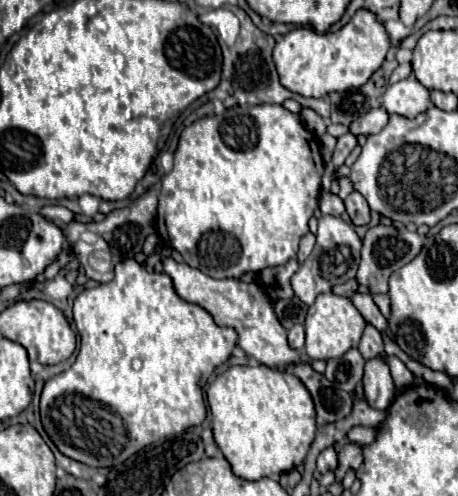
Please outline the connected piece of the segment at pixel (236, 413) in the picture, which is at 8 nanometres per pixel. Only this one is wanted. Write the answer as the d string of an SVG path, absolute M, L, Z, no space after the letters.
M232 366L210 384L206 398L212 412L214 440L236 476L244 480L276 478L304 462L316 436L316 412L310 392L292 372L276 372L274 368L264 366Z

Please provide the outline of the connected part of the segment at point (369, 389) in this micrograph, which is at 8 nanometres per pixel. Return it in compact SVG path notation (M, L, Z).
M368 360L364 368L364 398L370 408L386 410L394 400L394 382L388 364L382 360Z

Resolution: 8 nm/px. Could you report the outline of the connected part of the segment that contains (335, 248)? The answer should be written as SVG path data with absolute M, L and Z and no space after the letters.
M322 216L318 220L316 246L308 256L308 260L292 276L292 288L296 296L304 300L308 306L312 306L318 294L330 292L334 286L356 278L356 270L360 264L360 250L362 250L362 240L358 238L354 226L346 224L342 218L336 216Z

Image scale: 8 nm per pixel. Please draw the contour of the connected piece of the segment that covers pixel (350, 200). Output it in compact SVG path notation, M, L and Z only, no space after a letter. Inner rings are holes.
M354 190L344 202L346 202L346 212L354 226L366 226L370 222L370 206L364 200L364 196L360 196L360 192Z

